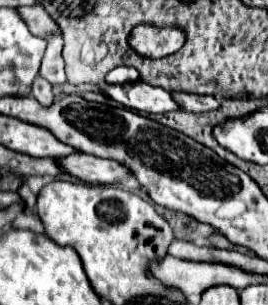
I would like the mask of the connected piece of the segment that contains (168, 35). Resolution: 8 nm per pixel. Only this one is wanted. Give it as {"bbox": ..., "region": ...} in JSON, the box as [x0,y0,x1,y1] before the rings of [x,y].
{"bbox":[131,23,185,57],"region":[[[141,23],[131,33],[131,47],[147,57],[165,57],[181,49],[185,43],[185,31],[181,27],[155,27]]]}

